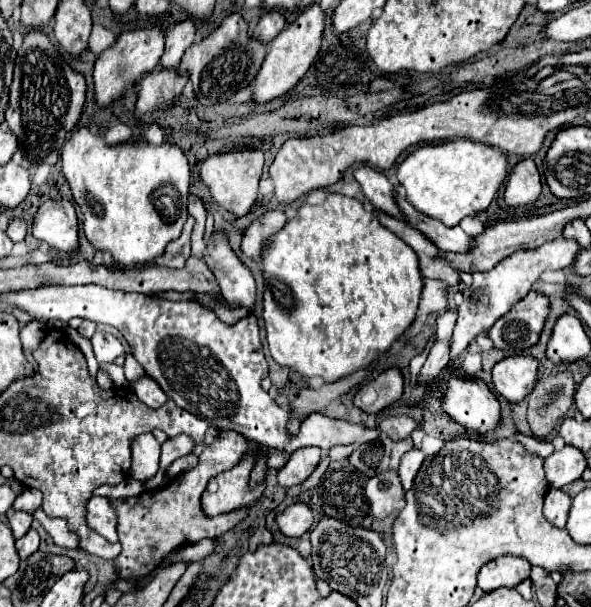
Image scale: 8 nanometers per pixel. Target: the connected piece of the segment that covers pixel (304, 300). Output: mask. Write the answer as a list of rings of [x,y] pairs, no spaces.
[[[333,193],[327,197],[323,205],[303,205],[293,221],[289,221],[275,237],[273,243],[263,251],[263,279],[265,279],[265,295],[263,295],[263,319],[265,319],[265,329],[267,329],[267,343],[271,349],[271,355],[277,363],[283,367],[289,367],[297,371],[301,377],[323,377],[327,383],[339,381],[359,369],[367,369],[373,361],[377,361],[383,353],[389,351],[389,347],[411,327],[415,321],[415,313],[421,301],[421,291],[423,291],[423,275],[419,271],[419,263],[415,259],[415,253],[407,243],[403,243],[395,233],[387,231],[375,219],[375,213],[367,213],[361,205],[361,201]]]

